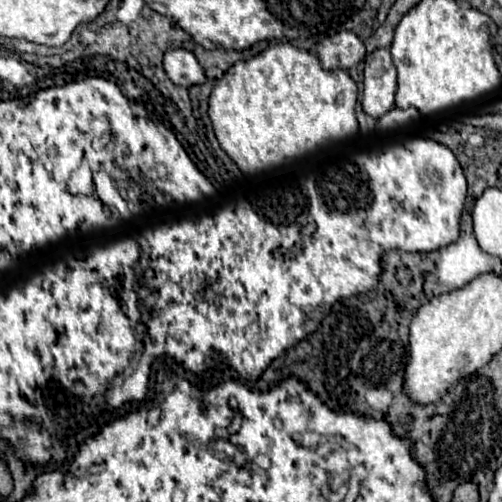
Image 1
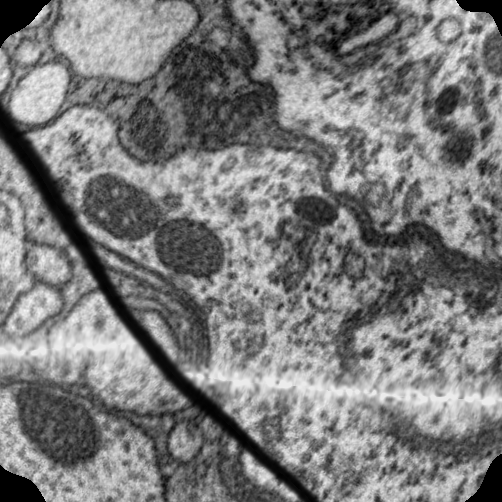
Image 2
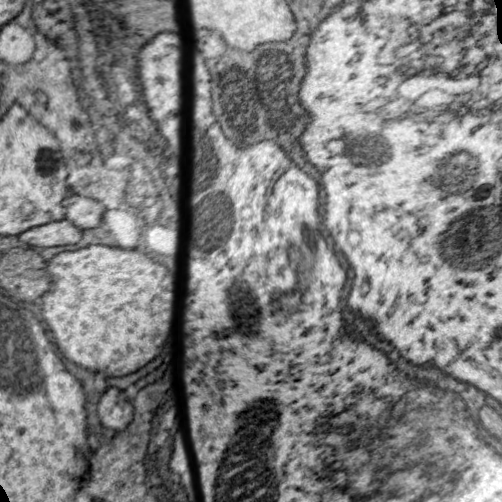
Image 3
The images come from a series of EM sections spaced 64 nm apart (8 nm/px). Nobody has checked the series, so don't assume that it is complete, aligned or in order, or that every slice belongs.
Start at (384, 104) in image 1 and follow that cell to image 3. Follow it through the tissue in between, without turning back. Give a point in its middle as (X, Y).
(59, 233)

